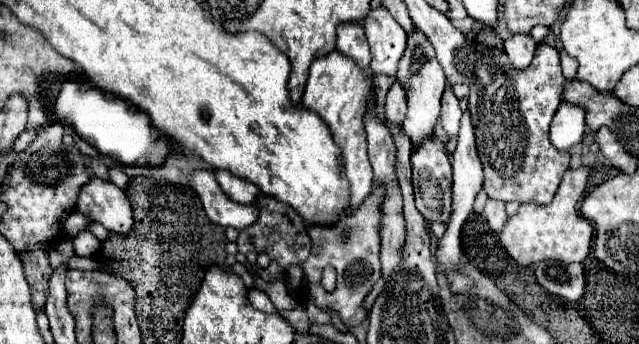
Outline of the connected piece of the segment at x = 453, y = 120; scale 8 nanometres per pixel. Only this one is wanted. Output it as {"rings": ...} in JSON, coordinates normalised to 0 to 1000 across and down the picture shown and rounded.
{"rings":[[[698,241],[698,259],[695,259],[695,276],[692,276],[692,328],[689,328],[698,392],[707,398],[707,392],[717,387],[720,340],[723,340],[723,317],[717,305],[717,288],[707,270],[707,247]]]}

